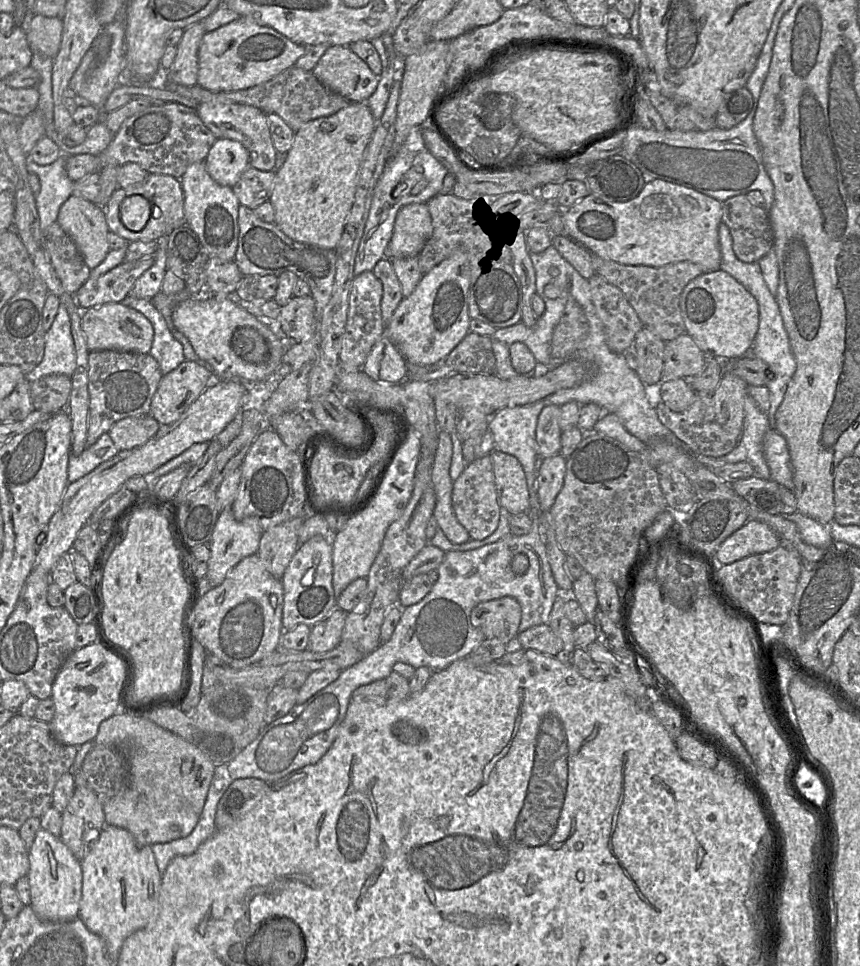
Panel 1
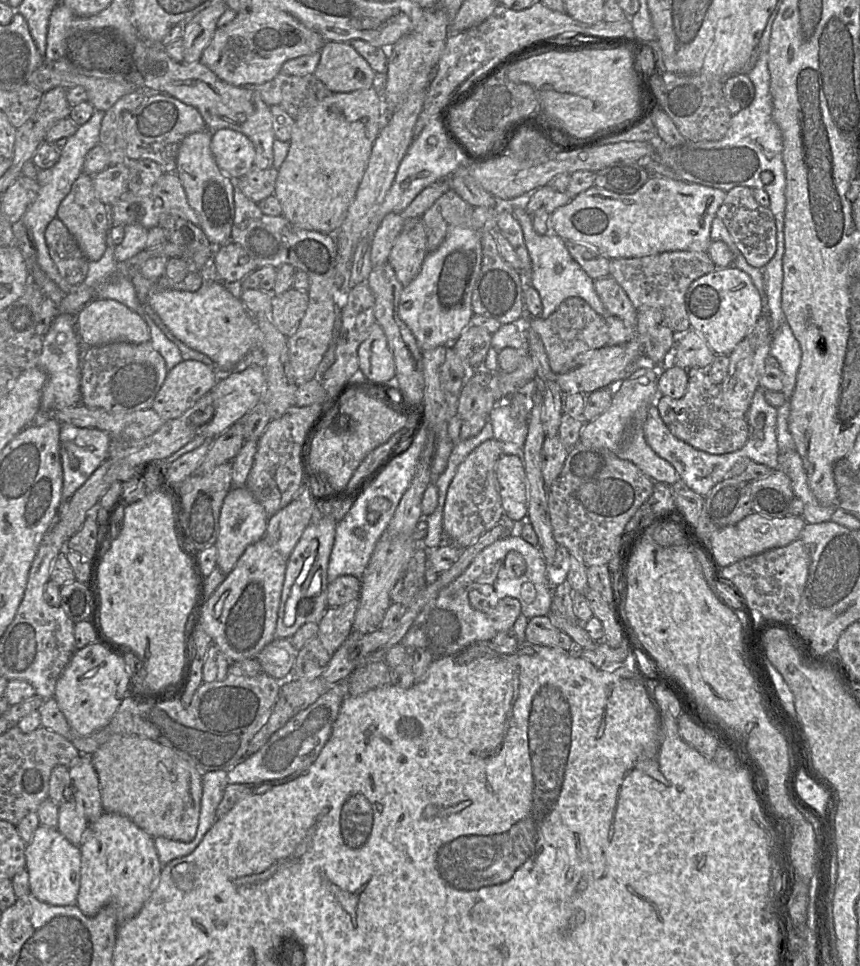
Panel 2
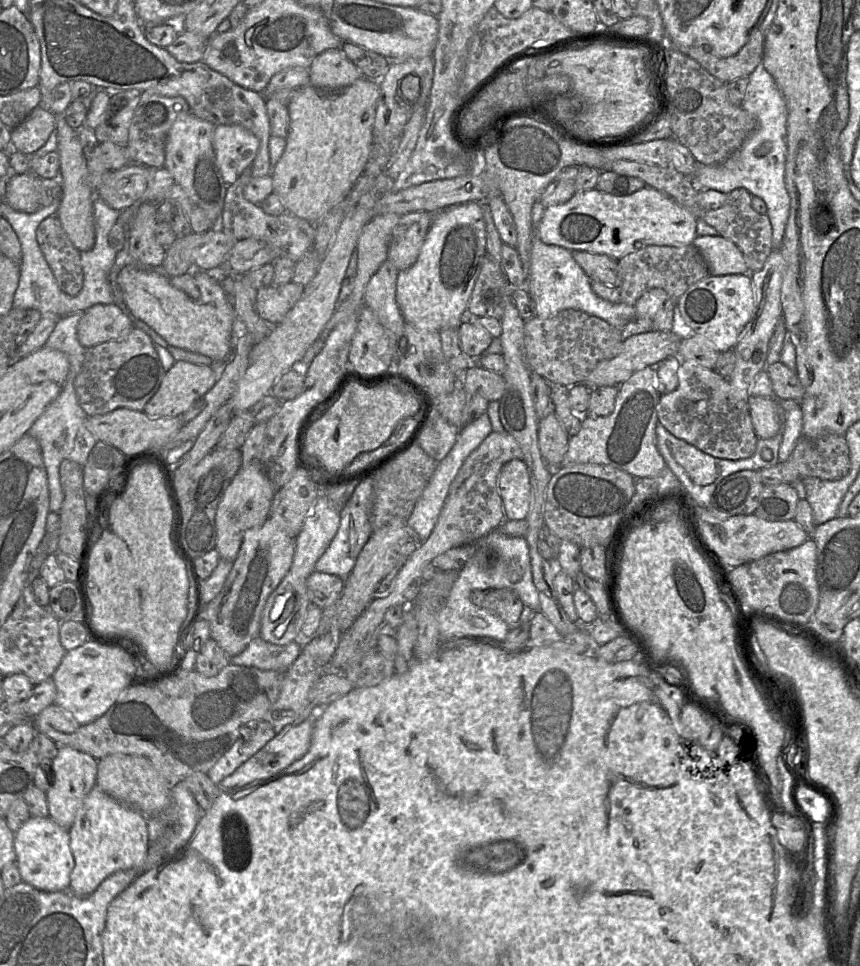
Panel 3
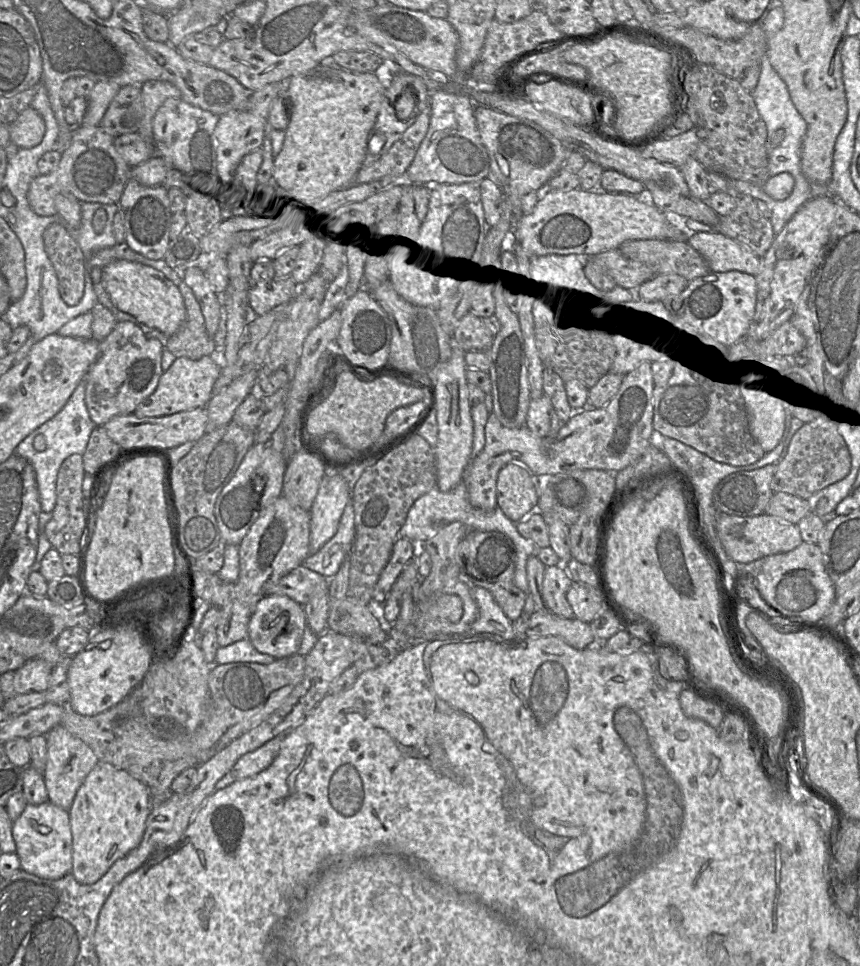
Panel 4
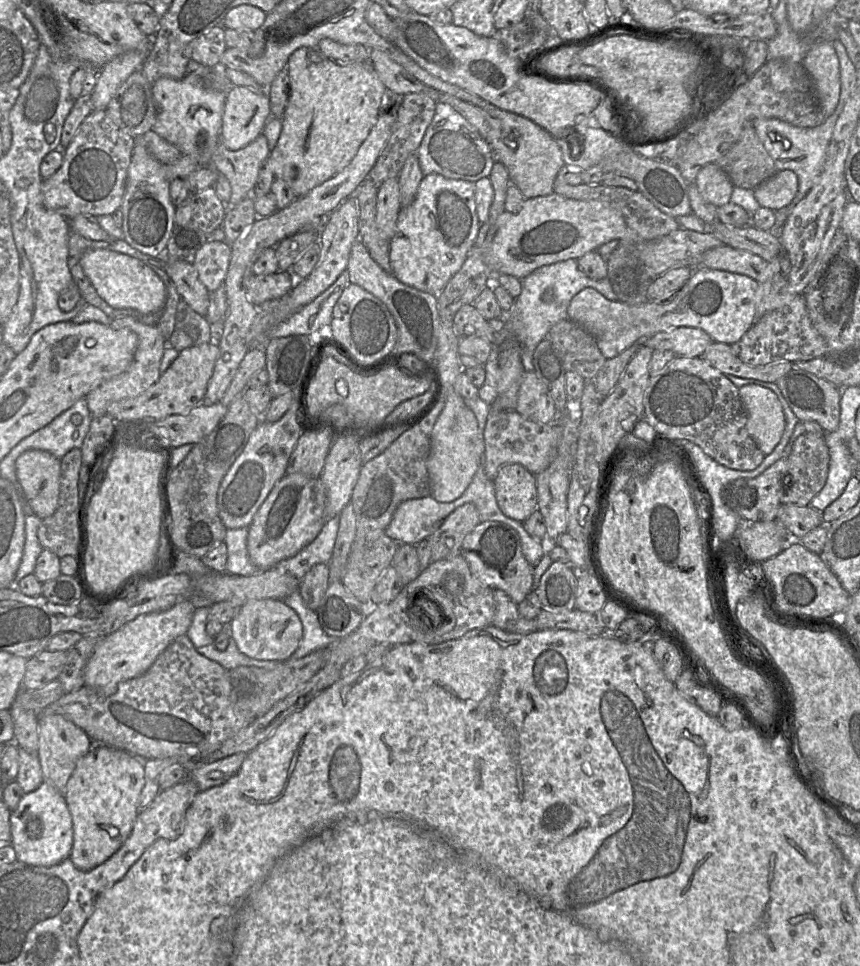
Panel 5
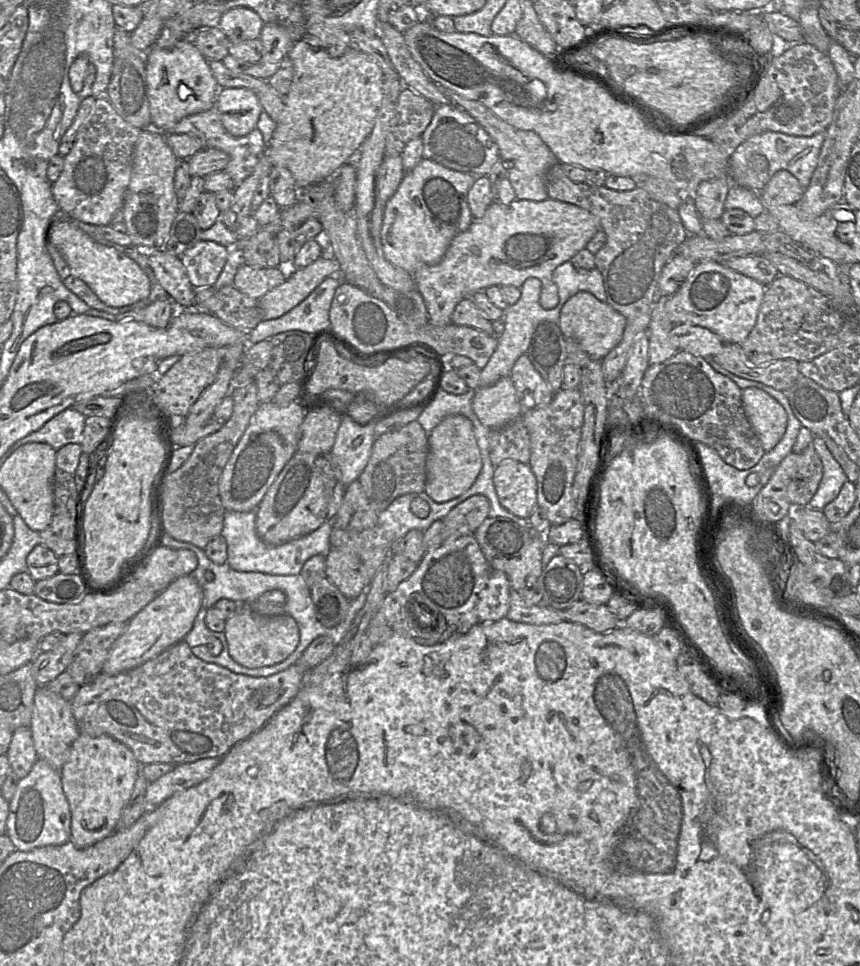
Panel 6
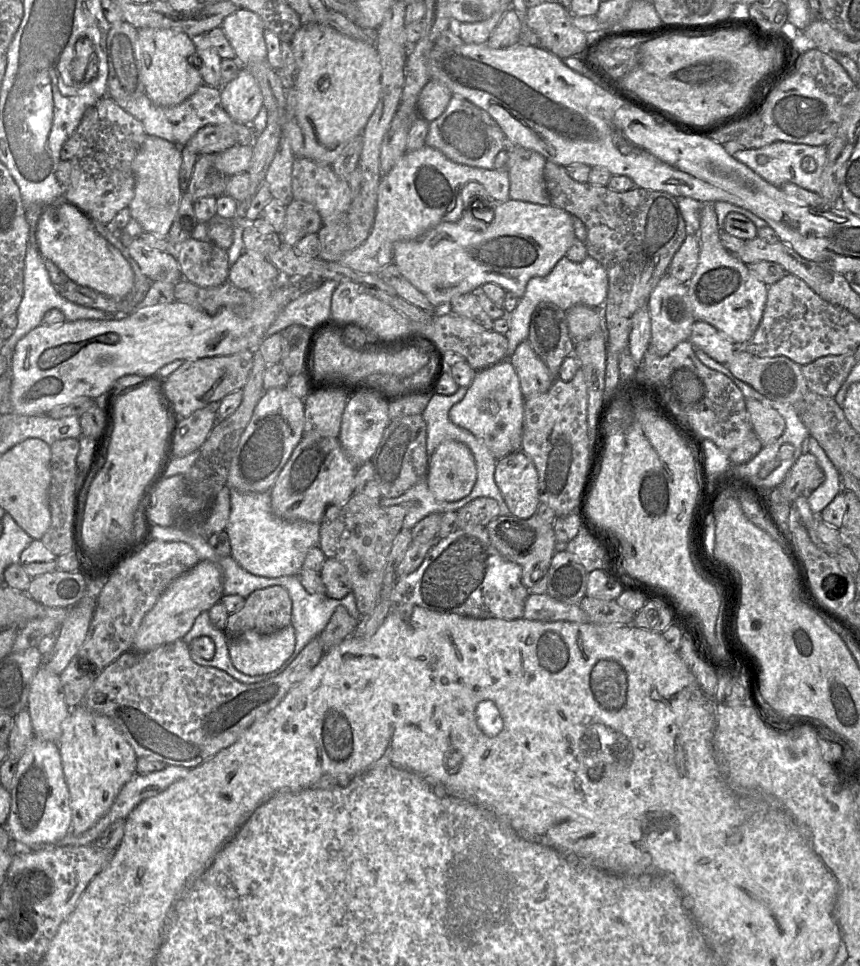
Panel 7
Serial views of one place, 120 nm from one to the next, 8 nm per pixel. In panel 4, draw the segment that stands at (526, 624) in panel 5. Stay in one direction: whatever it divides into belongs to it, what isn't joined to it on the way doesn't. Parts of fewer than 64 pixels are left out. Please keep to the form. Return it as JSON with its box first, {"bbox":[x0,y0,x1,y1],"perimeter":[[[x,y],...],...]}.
{"bbox":[470,586,517,640],"perimeter":[[[471,586],[479,615],[472,625],[470,633],[493,633],[506,640],[517,640],[511,621],[495,601],[492,593],[485,588]]]}

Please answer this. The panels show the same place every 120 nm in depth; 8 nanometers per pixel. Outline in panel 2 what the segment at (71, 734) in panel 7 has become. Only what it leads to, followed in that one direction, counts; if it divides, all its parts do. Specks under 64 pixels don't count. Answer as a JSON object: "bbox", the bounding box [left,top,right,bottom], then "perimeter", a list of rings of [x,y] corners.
{"bbox":[76,812,162,928],"perimeter":[[[103,812],[83,834],[80,886],[76,905],[86,916],[96,915],[102,908],[112,906],[117,928],[137,915],[157,887],[162,864],[153,837],[126,816]]]}

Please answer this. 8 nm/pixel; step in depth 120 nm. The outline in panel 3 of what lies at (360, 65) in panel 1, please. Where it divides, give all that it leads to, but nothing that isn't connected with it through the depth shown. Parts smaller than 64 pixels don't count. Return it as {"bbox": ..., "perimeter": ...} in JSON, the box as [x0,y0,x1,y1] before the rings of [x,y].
{"bbox":[308,47,363,89],"perimeter":[[[341,47],[321,52],[314,58],[308,69],[309,84],[320,89],[345,87],[363,76]]]}

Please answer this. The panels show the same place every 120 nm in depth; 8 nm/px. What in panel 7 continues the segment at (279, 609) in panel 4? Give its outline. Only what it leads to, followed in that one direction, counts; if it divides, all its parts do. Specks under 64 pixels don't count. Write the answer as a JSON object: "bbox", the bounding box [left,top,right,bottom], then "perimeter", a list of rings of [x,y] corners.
{"bbox":[228,625,295,675],"perimeter":[[[292,625],[272,634],[247,630],[228,638],[232,664],[248,675],[266,674],[280,668],[293,654],[295,644],[295,629]]]}

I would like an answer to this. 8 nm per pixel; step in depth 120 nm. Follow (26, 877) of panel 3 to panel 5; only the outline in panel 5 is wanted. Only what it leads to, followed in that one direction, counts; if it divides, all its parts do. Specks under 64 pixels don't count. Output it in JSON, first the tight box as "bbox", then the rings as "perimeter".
{"bbox":[9,781,73,867],"perimeter":[[[43,781],[36,790],[23,794],[17,807],[11,811],[9,821],[11,844],[17,860],[33,866],[50,867],[69,858],[73,846],[72,817],[64,796],[50,783]]]}

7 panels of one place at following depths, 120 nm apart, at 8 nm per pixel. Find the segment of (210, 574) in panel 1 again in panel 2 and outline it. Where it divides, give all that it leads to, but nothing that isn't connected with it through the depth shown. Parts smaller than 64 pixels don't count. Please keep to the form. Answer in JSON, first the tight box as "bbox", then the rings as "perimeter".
{"bbox":[215,487,269,575],"perimeter":[[[246,487],[232,488],[225,497],[219,518],[219,534],[215,547],[218,551],[217,567],[228,575],[235,567],[245,549],[264,538],[269,516],[263,506]]]}

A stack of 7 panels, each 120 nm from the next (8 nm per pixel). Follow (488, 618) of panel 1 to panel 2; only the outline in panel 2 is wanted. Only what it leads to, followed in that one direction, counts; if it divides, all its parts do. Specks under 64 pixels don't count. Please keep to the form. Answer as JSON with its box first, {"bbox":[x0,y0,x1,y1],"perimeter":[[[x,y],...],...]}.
{"bbox":[469,589,522,633],"perimeter":[[[477,589],[469,592],[469,602],[472,608],[488,615],[497,633],[512,629],[522,613],[518,599],[505,597],[498,600],[496,597],[487,597]]]}

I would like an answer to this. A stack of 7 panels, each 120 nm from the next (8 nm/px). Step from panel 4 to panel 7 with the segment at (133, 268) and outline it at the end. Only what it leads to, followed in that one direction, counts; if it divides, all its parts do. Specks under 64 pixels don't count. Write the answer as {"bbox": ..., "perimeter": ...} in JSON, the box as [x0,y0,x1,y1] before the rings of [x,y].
{"bbox":[35,198,135,299],"perimeter":[[[64,198],[43,210],[35,240],[42,257],[51,260],[75,283],[112,299],[123,299],[132,291],[135,278],[129,262],[95,230],[94,222],[84,212]]]}

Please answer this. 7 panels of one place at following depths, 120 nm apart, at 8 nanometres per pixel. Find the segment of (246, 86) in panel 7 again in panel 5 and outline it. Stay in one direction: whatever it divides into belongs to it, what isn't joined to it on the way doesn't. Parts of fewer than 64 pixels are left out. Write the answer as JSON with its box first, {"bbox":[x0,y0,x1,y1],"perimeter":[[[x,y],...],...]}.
{"bbox":[221,86,270,150],"perimeter":[[[234,86],[226,93],[221,141],[229,150],[239,150],[263,134],[270,118],[267,88],[259,92],[244,86]]]}

